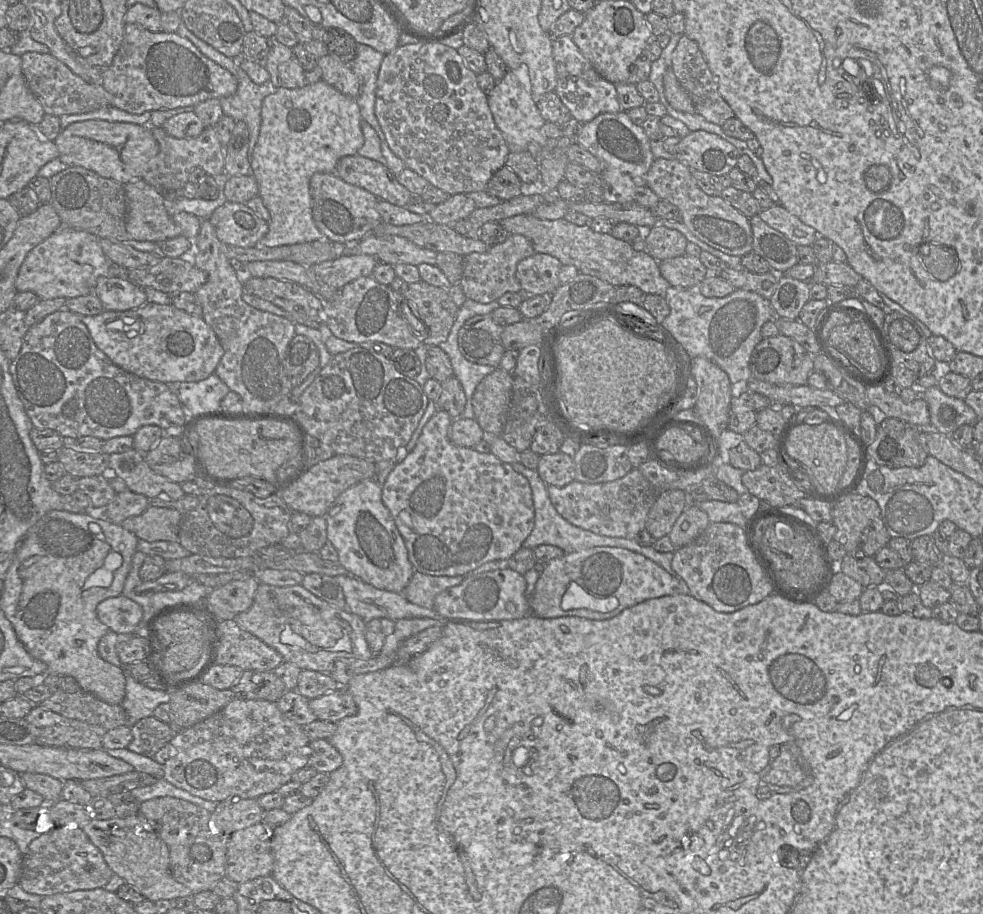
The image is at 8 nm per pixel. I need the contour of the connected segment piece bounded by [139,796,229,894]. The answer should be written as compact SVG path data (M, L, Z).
M169 796L140 803L139 813L153 825L168 846L174 878L191 889L193 894L213 889L226 876L229 836L216 824L213 813L191 802Z

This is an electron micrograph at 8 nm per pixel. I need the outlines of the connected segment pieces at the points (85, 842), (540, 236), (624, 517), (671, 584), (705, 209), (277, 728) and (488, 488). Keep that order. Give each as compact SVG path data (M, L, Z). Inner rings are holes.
M65 825L40 834L23 856L18 884L27 893L50 896L76 890L103 888L114 872L105 861L102 852L78 827Z
M519 214L500 220L499 223L511 234L525 236L536 253L557 258L562 265L576 267L579 273L594 276L614 287L632 285L644 294L668 296L674 290L663 278L659 262L645 251L636 251L632 245L611 234L595 232L590 226L577 226L565 220L543 220L533 214Z
M638 468L610 482L584 483L575 479L565 486L547 485L546 490L557 512L569 523L599 535L627 539L635 539L645 529L648 513L660 492Z
M599 546L550 560L530 596L530 613L540 618L578 616L605 620L646 600L679 594L679 582L654 561L626 548Z
M655 158L646 174L646 185L661 199L675 205L681 212L682 222L701 241L721 252L742 257L753 251L753 233L750 220L721 196L710 196L698 186L690 168L677 159Z
M235 698L212 716L182 731L181 733L175 733L175 736L170 743L175 747L176 754L168 759L164 764L165 780L175 787L185 790L194 796L213 802L221 802L227 799L232 799L233 797L258 799L264 794L274 792L285 783L291 781L298 770L307 766L311 756L311 739L307 736L303 727L286 717L279 710L276 702L266 700L243 700Z
M438 409L425 424L413 450L394 467L382 486L382 501L390 511L396 527L404 540L409 560L415 571L434 576L463 575L486 562L508 559L522 547L524 540L529 536L534 526L534 505L529 481L522 474L516 472L511 464L499 460L491 452L480 453L473 448L457 446L452 443L449 439L451 423L452 418L448 412Z

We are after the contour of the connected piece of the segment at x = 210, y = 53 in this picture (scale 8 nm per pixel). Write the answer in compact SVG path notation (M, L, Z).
M181 18L176 33L181 37L188 39L196 48L198 48L198 50L202 54L217 63L219 66L227 69L236 78L238 84L236 92L231 96L221 97L219 98L219 100L224 115L232 117L235 121L243 121L246 123L249 130L248 159L250 161L252 158L253 150L259 137L261 127L261 108L263 100L269 94L272 94L276 91L275 87L270 81L260 85L254 83L250 79L250 77L245 73L245 71L242 70L242 68L238 65L238 62L236 60L225 56L209 44L201 40L200 38L196 37L191 31L187 29L185 24L182 22Z

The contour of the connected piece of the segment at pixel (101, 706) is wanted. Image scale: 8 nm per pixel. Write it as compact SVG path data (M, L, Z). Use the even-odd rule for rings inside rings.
M63 690L54 692L38 705L66 718L101 726L106 730L127 726L128 715L121 704L108 704L83 690L75 693Z

